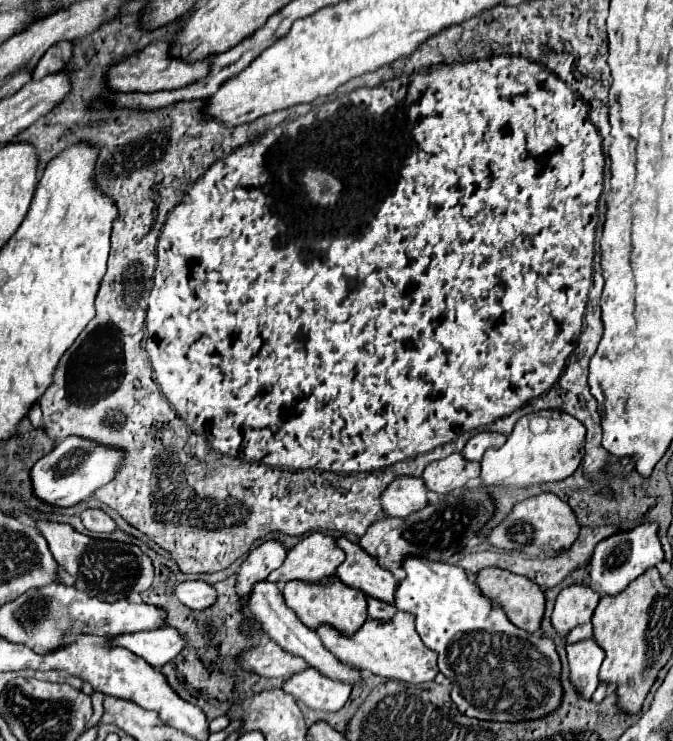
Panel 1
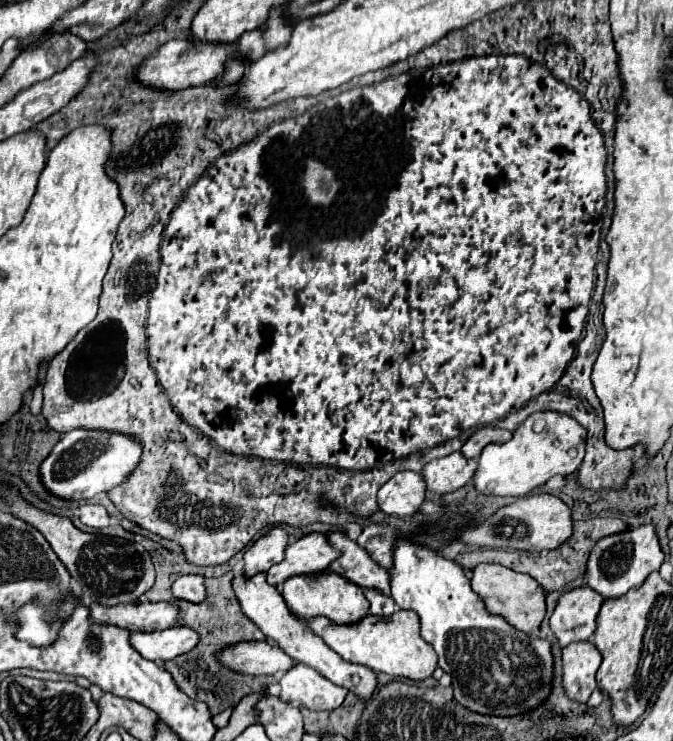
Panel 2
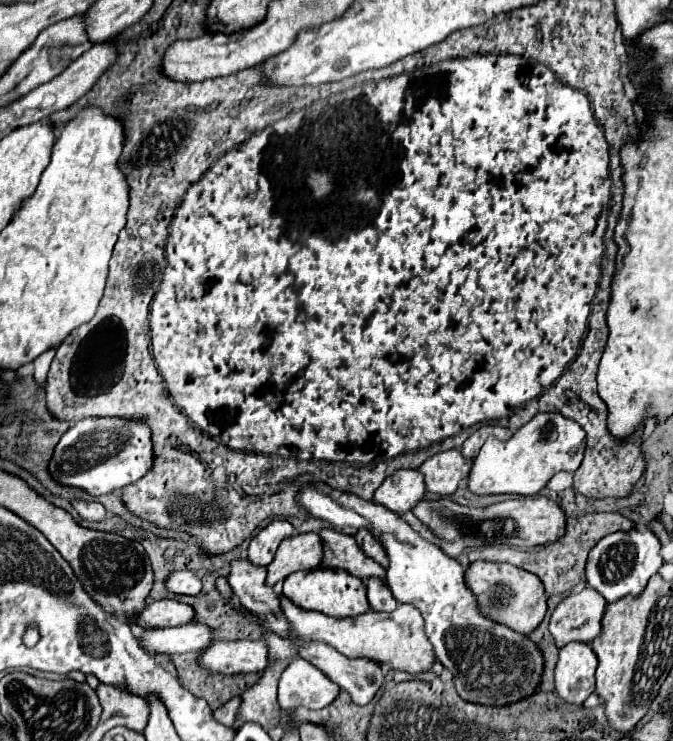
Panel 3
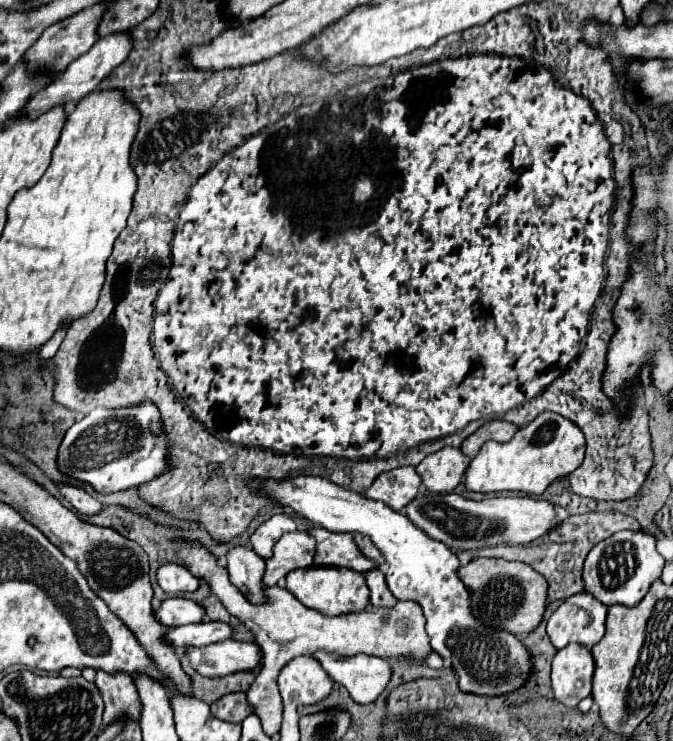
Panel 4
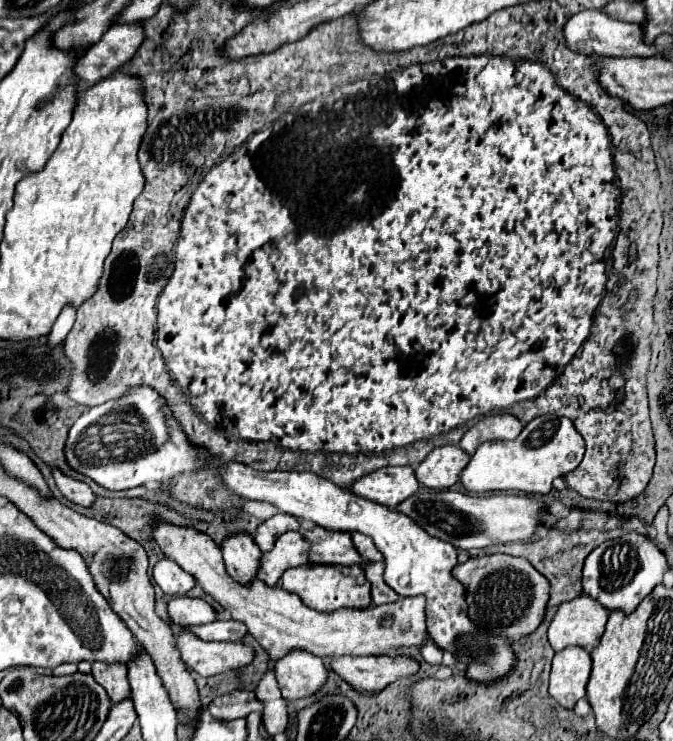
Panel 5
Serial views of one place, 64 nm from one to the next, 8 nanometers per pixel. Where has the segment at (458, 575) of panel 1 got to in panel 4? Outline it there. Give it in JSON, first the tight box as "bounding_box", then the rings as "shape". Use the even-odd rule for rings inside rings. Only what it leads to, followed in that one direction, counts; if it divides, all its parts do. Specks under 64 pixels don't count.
{"bounding_box":[252,476,532,696],"shape":[[[298,476],[274,484],[268,484],[268,480],[252,480],[252,488],[280,502],[284,510],[304,516],[314,526],[322,526],[332,532],[360,532],[370,536],[388,562],[386,584],[390,592],[398,600],[412,600],[420,604],[432,650],[452,662],[462,692],[478,696],[502,696],[516,692],[528,682],[532,662],[522,640],[506,630],[486,628],[474,618],[470,592],[458,578],[460,562],[456,554],[452,554],[446,544],[440,544],[424,534],[404,514],[388,508],[384,502],[370,500],[316,476]]]}

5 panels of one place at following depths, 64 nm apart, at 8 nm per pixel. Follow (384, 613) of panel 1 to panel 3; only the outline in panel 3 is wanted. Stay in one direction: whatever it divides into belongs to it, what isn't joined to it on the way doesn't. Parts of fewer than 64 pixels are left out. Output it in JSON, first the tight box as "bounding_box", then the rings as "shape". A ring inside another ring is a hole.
{"bounding_box":[366,580,398,612],"shape":[[[368,580],[366,592],[370,608],[376,612],[392,612],[398,606],[396,600],[392,600],[392,594],[388,592],[388,586],[382,580]]]}

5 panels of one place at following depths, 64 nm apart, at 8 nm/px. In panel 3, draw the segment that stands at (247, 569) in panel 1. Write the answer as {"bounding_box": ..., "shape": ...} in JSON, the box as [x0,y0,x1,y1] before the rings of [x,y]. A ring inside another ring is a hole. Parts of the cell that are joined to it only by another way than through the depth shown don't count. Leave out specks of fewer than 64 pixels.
{"bounding_box":[246,520,294,566],"shape":[[[272,520],[264,530],[260,530],[248,546],[246,558],[254,564],[254,566],[268,566],[280,546],[282,540],[286,540],[288,536],[294,534],[294,528],[288,520]]]}

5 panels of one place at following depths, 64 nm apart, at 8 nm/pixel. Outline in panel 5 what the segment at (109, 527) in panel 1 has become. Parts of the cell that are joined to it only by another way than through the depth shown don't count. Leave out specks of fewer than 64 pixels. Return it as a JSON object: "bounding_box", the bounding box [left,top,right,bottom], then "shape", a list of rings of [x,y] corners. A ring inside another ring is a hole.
{"bounding_box":[54,470,96,508],"shape":[[[54,470],[54,480],[56,480],[56,486],[62,492],[62,496],[68,498],[70,502],[74,502],[74,504],[78,504],[82,508],[90,508],[94,504],[96,496],[92,494],[88,484],[72,480],[72,478],[64,476],[60,470]]]}

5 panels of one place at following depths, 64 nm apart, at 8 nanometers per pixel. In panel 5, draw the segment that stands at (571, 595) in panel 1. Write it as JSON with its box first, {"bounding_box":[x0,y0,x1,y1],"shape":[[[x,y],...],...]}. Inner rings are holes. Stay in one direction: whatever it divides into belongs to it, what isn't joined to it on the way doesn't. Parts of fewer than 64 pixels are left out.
{"bounding_box":[548,594,608,652],"shape":[[[582,594],[576,600],[568,600],[558,606],[548,628],[548,642],[556,652],[566,646],[592,650],[604,634],[606,620],[608,610],[588,594]]]}

